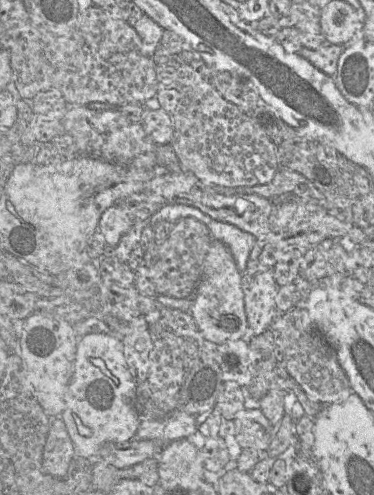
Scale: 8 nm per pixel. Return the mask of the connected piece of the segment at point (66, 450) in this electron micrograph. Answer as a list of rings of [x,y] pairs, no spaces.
[[[53,418],[42,455],[43,471],[55,478],[64,479],[72,458],[75,456],[73,443],[61,418]]]

